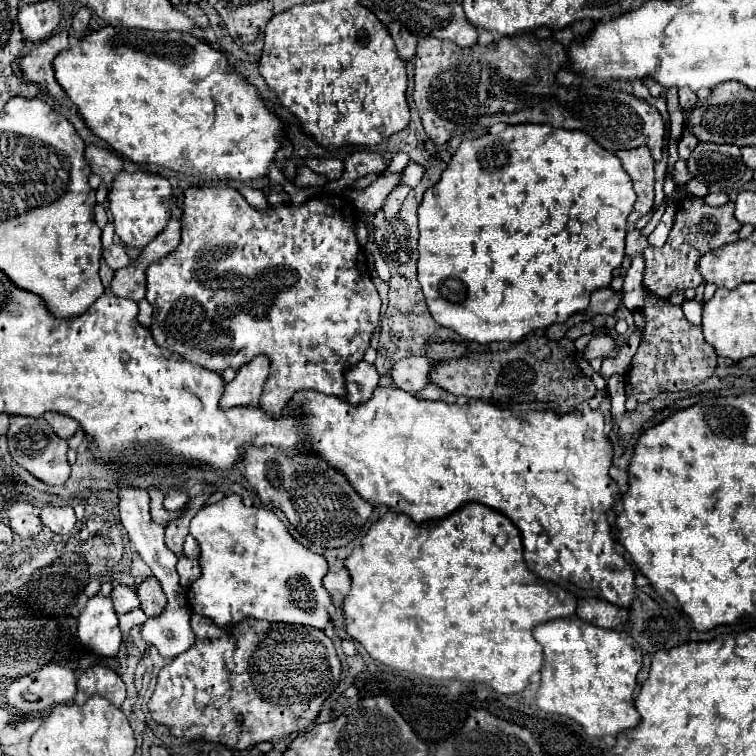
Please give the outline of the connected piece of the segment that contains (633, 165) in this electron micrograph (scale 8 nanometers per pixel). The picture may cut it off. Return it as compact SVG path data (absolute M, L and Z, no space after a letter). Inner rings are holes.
M636 147L628 151L616 153L624 171L630 175L634 183L634 191L638 195L632 213L628 215L628 223L634 225L642 215L652 209L654 203L654 161L646 147Z

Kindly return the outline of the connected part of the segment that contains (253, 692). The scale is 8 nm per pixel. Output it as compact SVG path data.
M194 613L192 629L196 635L194 647L160 669L156 689L148 701L152 719L166 725L174 737L186 741L200 737L228 749L248 749L254 743L272 741L274 737L304 733L314 725L322 703L340 683L342 663L336 649L324 631L314 627L246 619L228 633L212 625L208 617Z

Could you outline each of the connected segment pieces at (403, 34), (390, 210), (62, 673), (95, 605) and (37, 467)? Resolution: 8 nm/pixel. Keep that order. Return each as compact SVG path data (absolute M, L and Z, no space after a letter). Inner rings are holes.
M392 21L388 25L388 31L396 43L396 51L398 51L398 57L402 61L408 61L416 55L416 47L418 47L418 39L414 33L410 33L402 23L398 21Z
M398 185L398 187L388 195L388 199L386 199L386 203L384 203L384 209L382 209L382 213L384 213L386 219L392 219L392 217L398 213L398 209L400 209L402 201L406 199L408 191L410 191L410 187Z
M50 663L26 677L14 679L6 689L10 707L22 711L46 711L60 703L70 703L76 695L76 673L70 667Z
M100 593L90 597L82 613L78 615L78 641L92 653L102 657L116 657L122 633L114 605Z
M10 415L10 429L8 429L8 447L18 465L26 471L36 475L38 479L50 485L62 485L70 475L70 465L66 459L68 441L56 437L52 427L42 417L22 417Z

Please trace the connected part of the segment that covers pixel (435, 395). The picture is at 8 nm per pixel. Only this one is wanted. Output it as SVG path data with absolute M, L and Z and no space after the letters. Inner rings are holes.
M428 383L420 393L416 393L418 399L428 399L428 401L446 401L446 403L454 403L456 397L448 391L444 391L442 387L434 385L434 383Z

